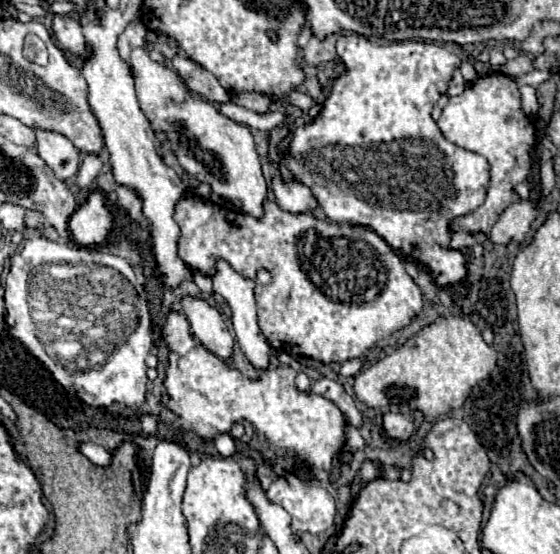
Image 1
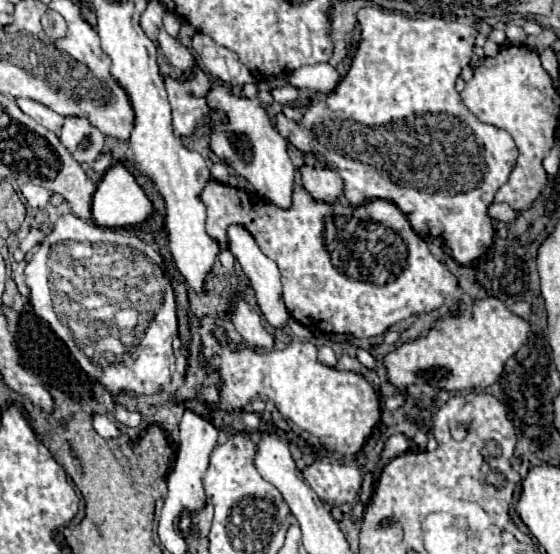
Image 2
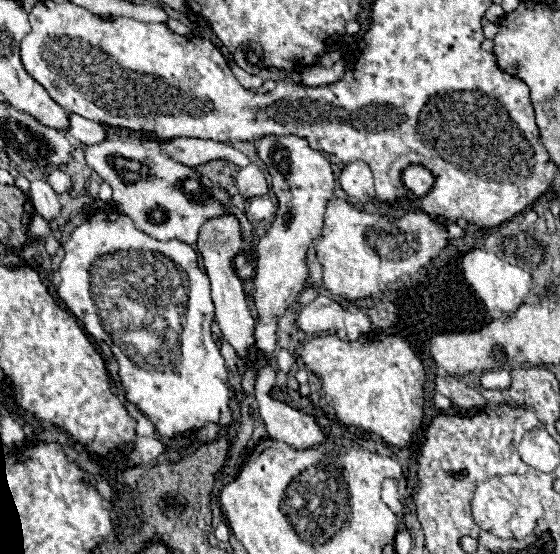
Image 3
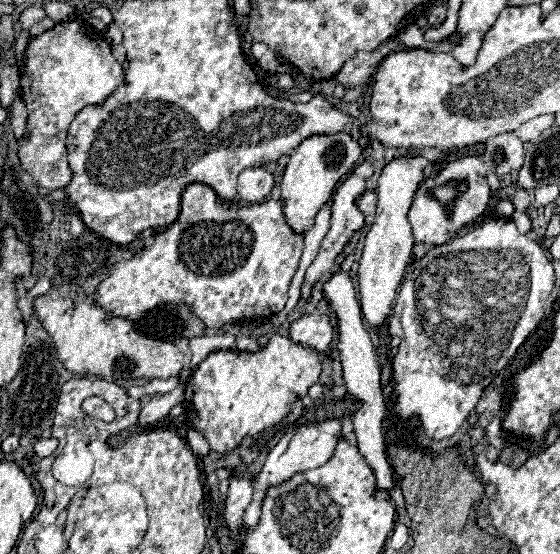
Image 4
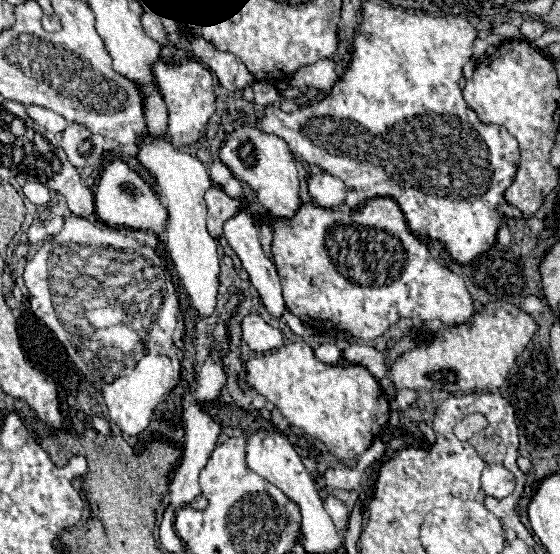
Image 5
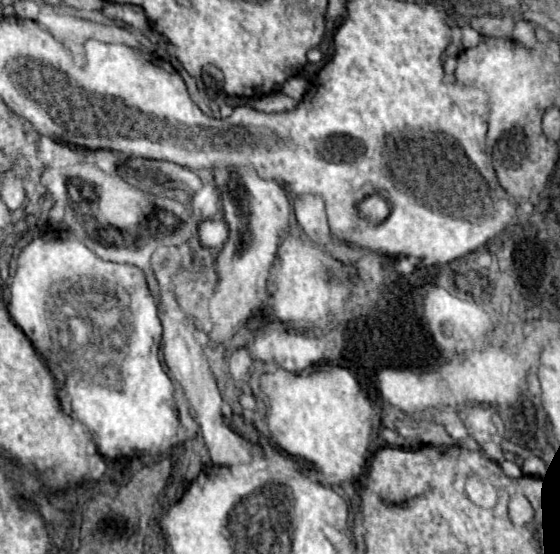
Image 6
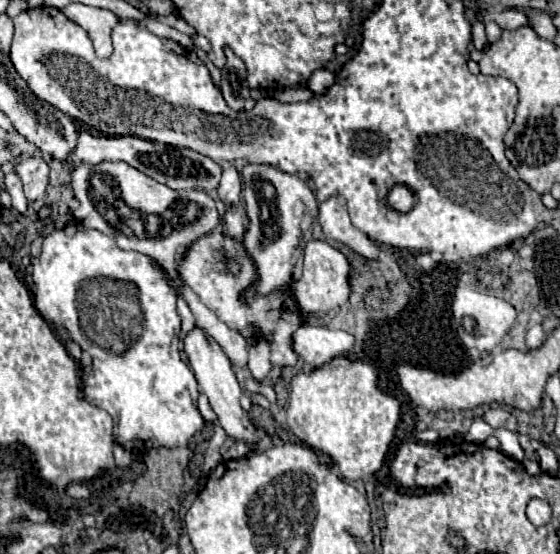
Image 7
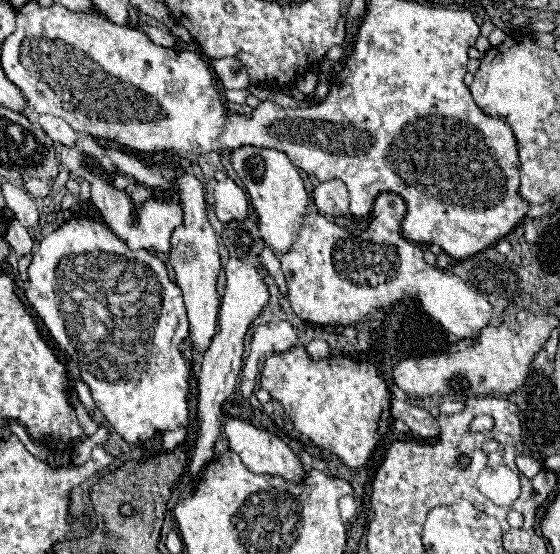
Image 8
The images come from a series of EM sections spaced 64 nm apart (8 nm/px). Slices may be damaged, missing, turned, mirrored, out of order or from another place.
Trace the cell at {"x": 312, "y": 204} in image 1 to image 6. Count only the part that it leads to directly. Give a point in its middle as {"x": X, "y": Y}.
{"x": 311, "y": 214}

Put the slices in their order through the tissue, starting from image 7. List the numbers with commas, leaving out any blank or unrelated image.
7, 6, 3, 8, 4, 5, 2, 1

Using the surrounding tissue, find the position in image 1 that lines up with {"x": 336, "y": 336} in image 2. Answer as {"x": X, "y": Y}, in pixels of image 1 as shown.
{"x": 313, "y": 359}

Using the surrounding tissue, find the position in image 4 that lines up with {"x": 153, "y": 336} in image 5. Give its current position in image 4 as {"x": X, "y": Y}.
{"x": 424, "y": 335}

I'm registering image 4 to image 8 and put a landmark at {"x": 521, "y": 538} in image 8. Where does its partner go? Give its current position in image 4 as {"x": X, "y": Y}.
{"x": 48, "y": 520}

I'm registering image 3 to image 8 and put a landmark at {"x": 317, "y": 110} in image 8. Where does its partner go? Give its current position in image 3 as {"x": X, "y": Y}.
{"x": 335, "y": 89}

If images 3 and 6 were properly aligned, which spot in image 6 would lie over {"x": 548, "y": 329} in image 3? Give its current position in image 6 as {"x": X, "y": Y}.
{"x": 495, "y": 367}

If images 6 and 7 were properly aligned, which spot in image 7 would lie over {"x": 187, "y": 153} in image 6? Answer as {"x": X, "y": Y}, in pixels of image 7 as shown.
{"x": 210, "y": 144}

